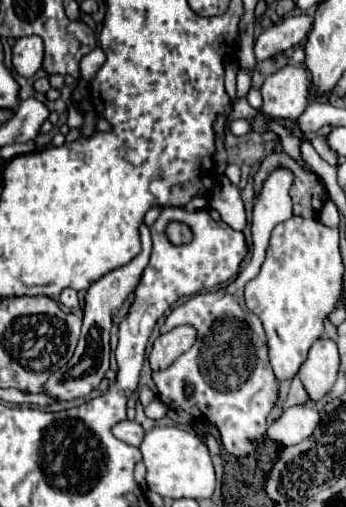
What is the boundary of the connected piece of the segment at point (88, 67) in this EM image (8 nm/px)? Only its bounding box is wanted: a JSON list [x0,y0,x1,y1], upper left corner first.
[81,47,105,81]

